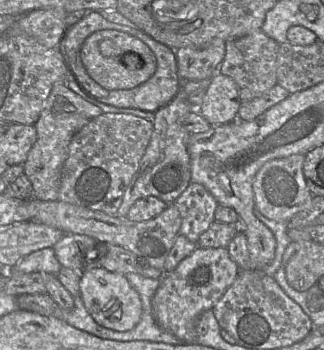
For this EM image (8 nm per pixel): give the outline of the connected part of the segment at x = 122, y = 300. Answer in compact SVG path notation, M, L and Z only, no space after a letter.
M94 267L80 272L80 297L94 321L102 327L125 332L133 329L142 315L142 302L138 292L125 275Z

